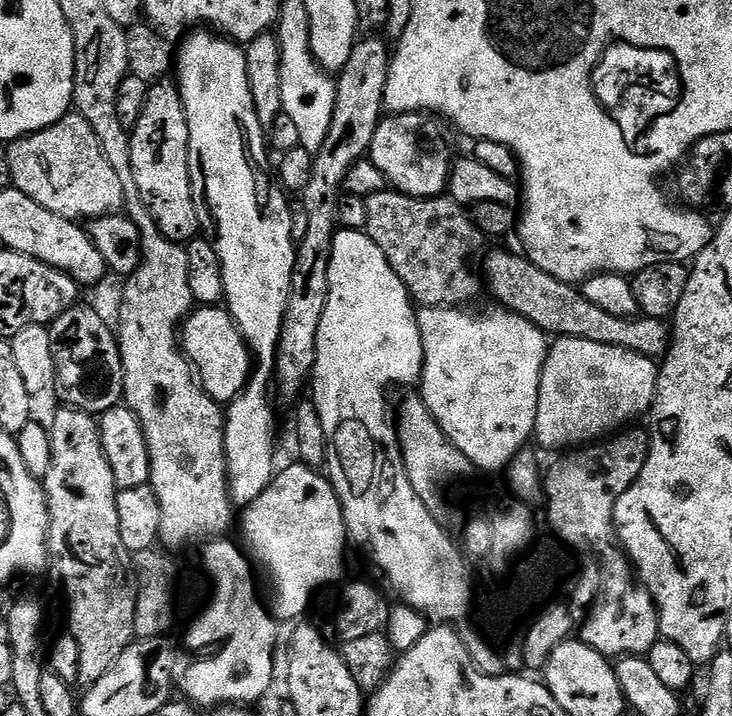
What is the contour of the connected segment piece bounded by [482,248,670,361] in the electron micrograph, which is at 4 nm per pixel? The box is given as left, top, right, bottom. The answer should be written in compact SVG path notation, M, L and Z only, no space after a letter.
M504 248L486 252L483 253L485 256L482 280L487 291L488 288L492 291L495 303L526 318L549 337L586 338L590 342L602 342L602 346L618 346L622 350L630 350L655 361L668 355L670 328L665 321L643 314L614 318L614 314L606 314L606 310L594 306L594 302L589 302L577 285L546 274L546 270L529 260L527 255L515 256Z

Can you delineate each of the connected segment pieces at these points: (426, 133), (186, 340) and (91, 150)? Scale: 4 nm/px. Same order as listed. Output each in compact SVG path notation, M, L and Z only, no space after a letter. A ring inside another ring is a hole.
M398 112L383 117L374 130L374 142L370 142L367 159L382 170L389 185L395 191L404 192L407 196L438 196L448 187L448 175L452 172L454 155L452 156L452 140L448 137L450 128L439 115L426 112Z
M197 307L182 325L182 347L191 360L200 383L204 385L206 394L210 394L210 398L214 398L221 406L237 400L253 376L252 351L227 307Z
M79 114L63 116L42 130L11 141L8 157L12 187L22 190L26 198L34 198L38 206L46 206L50 214L87 222L99 216L115 216L124 208L122 181L114 174L114 166L106 162L94 126Z

